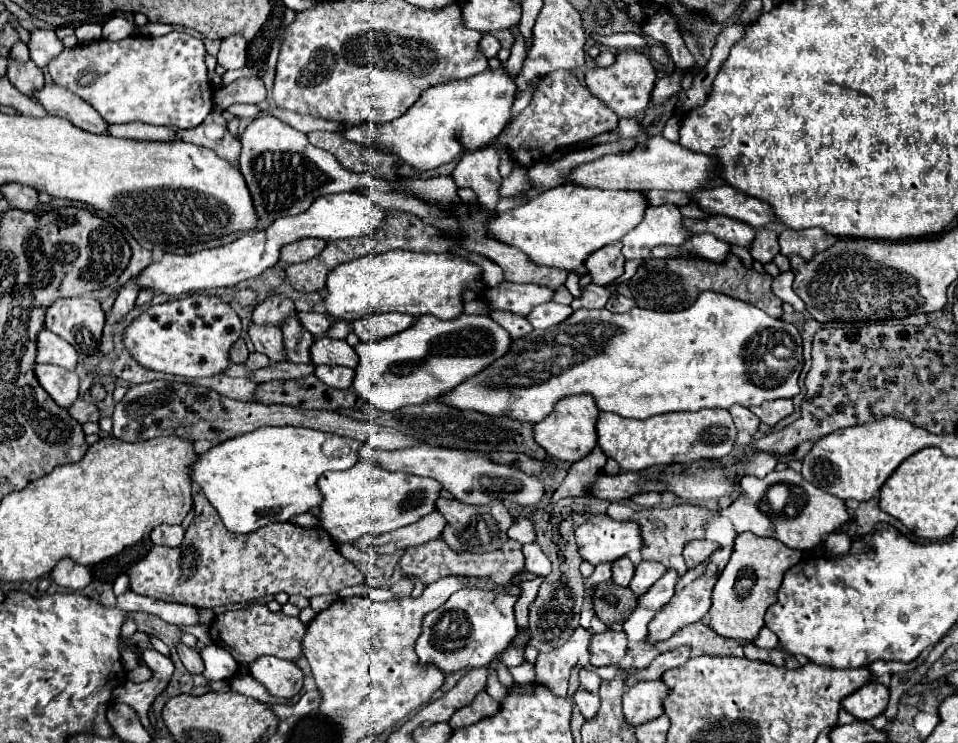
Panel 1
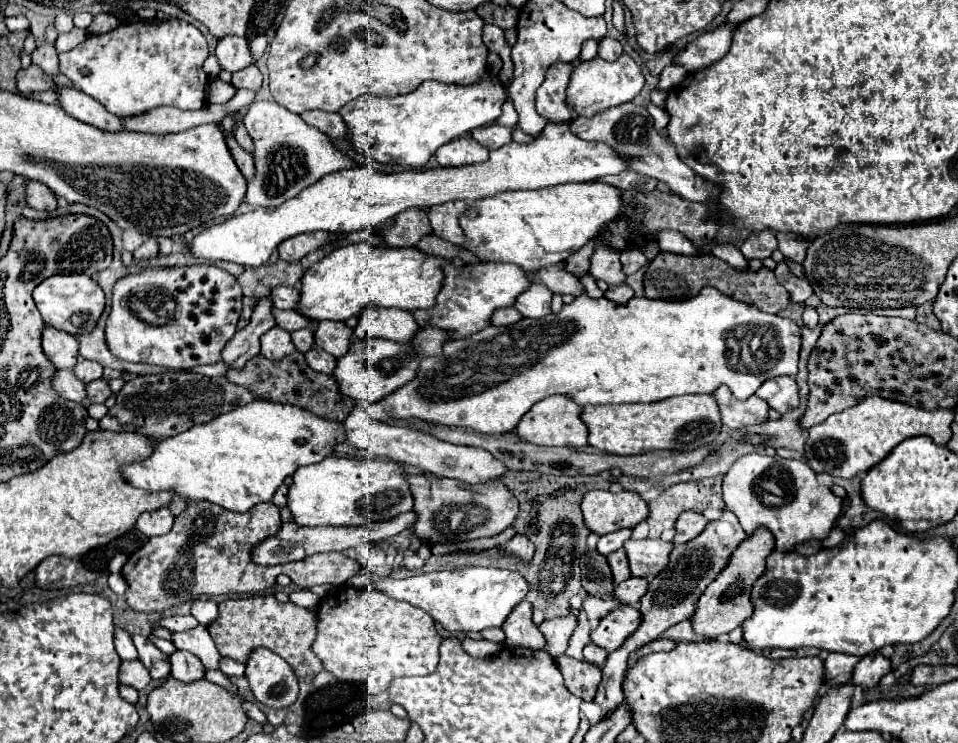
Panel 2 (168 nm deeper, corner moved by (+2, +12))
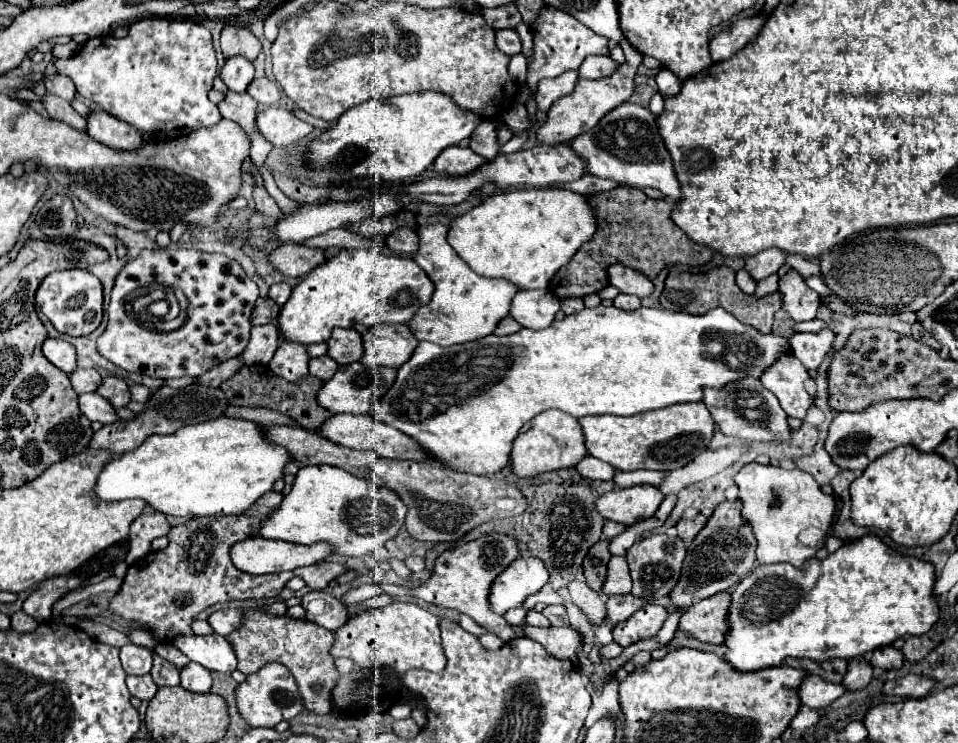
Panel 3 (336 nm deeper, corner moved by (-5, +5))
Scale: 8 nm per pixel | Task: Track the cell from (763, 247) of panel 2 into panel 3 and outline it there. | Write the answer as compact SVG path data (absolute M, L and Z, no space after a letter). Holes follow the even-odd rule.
M766 249L762 253L758 253L756 257L746 257L746 265L744 269L748 271L748 275L754 281L766 279L768 275L776 273L782 265L784 265L784 253L780 249Z

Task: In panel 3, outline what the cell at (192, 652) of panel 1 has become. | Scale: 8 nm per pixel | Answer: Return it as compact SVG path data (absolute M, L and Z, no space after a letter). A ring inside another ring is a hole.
M190 663L184 669L180 669L180 679L180 687L192 693L208 693L212 687L210 671L204 669L200 663Z

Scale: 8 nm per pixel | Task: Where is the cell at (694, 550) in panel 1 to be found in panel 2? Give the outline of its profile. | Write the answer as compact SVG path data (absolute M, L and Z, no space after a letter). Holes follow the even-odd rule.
M693 512L681 514L675 524L675 530L677 530L675 544L685 544L685 542L693 540L695 536L699 536L703 532L703 528L707 524L709 524L709 520L703 514L693 514Z

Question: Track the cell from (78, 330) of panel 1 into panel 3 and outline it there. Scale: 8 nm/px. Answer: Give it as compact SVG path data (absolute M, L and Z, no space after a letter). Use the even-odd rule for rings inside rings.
M66 269L50 273L50 277L46 277L38 287L34 299L40 311L62 335L84 337L94 331L102 321L102 285L86 269Z

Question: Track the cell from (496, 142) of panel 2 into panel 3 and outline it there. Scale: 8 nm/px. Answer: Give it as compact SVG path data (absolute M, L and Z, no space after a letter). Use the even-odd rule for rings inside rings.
M482 121L474 129L474 133L470 137L470 149L474 153L486 157L486 159L494 159L496 157L500 145L496 141L496 127L490 121Z

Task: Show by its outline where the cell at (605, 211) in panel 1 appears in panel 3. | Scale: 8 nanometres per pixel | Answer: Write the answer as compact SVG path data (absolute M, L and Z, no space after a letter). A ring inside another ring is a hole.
M556 187L520 189L492 195L468 213L454 217L448 229L448 243L470 269L482 277L502 277L518 289L546 289L550 277L554 277L554 273L570 261L576 249L594 235L594 229L594 211L586 205L586 197Z

